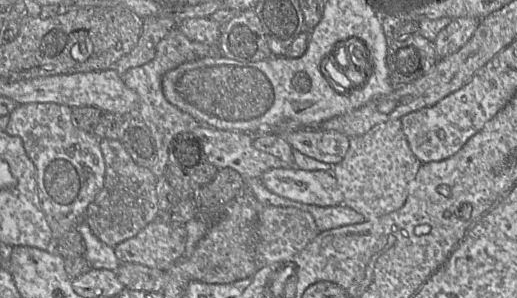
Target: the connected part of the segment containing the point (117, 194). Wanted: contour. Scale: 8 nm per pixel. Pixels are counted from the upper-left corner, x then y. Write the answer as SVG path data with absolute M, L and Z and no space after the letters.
M101 139L99 146L105 163L104 183L85 211L86 222L102 243L114 248L126 239L134 237L148 223L154 221L159 210L156 195L157 178L150 169L133 161L120 140Z

